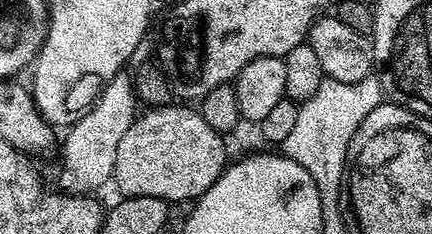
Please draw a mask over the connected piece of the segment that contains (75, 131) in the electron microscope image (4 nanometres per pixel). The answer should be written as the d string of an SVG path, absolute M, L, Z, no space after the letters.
M121 70L103 88L97 101L83 114L81 120L71 125L62 148L58 174L59 186L65 193L88 194L113 177L116 148L124 132L134 123L138 114L135 83L127 71Z

